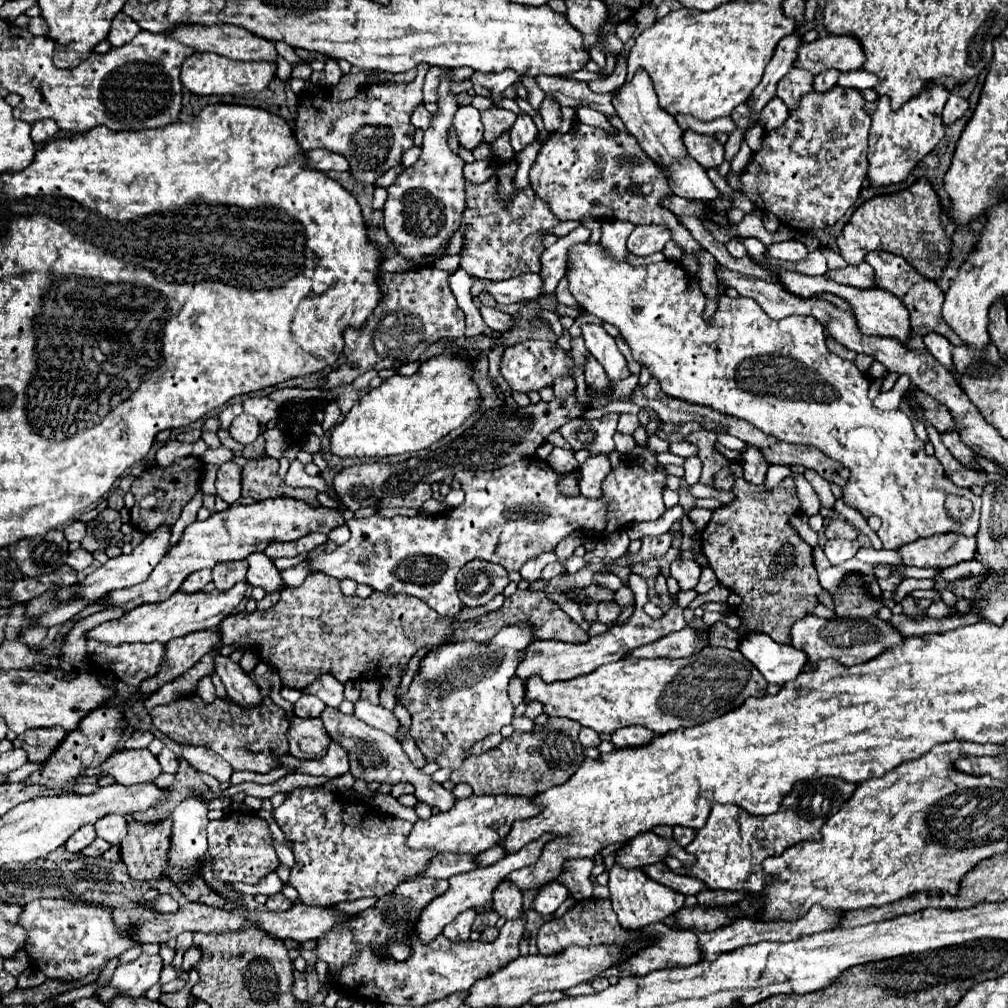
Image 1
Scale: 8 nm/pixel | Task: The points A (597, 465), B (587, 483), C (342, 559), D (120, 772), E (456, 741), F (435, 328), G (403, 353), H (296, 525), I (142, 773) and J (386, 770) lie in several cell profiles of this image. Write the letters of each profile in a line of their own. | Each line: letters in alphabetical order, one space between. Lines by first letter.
A B
C
D I
E
F G
H
J

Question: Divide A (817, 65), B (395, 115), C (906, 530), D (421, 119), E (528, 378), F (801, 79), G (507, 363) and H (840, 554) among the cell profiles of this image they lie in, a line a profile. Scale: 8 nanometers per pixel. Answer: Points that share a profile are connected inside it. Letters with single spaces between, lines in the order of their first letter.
A
B
C
D
E G
F
H

